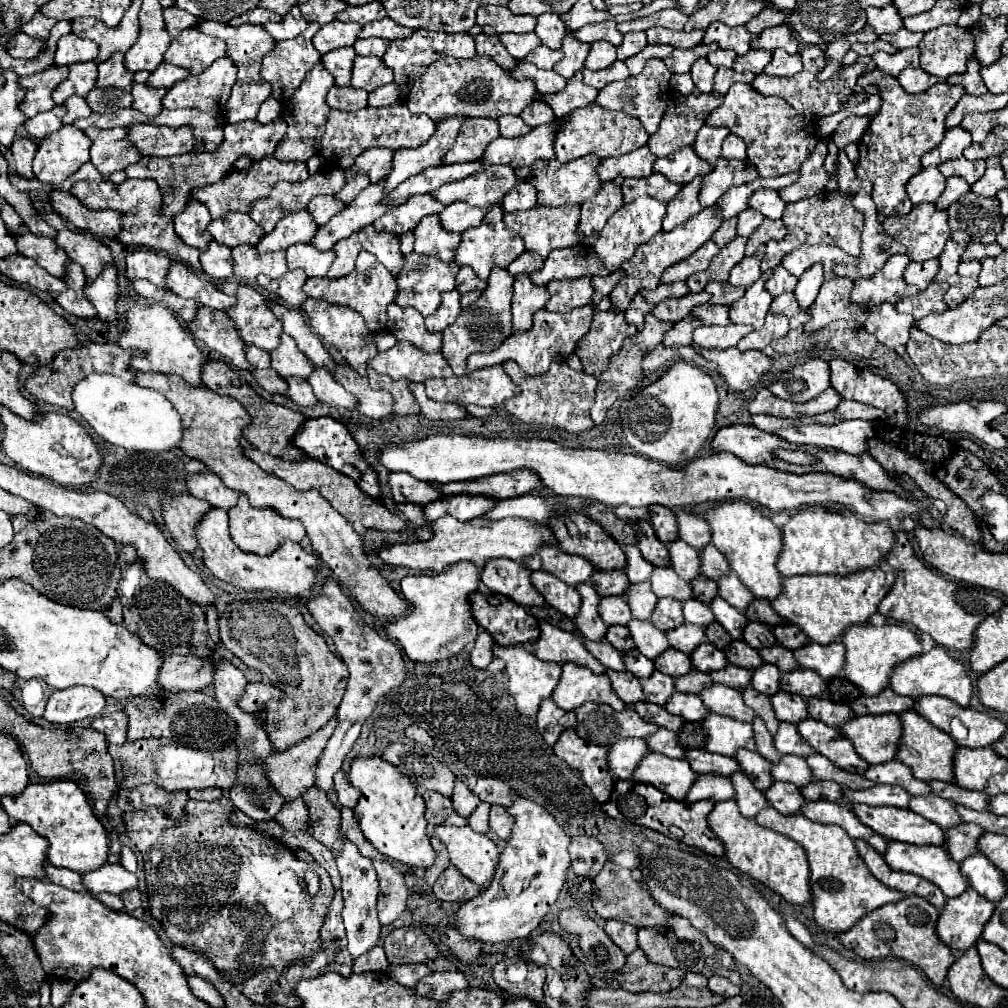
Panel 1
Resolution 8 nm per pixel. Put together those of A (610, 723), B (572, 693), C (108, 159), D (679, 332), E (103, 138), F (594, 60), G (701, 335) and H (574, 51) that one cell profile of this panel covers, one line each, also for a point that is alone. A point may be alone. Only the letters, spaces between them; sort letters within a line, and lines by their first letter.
A
B
C E
D
F
G
H

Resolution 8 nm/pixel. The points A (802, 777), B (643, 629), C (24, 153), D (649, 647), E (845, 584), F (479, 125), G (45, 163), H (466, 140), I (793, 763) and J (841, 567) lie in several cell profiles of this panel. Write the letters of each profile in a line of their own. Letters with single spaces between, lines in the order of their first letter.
A I
B D
C
E
F H
G
J

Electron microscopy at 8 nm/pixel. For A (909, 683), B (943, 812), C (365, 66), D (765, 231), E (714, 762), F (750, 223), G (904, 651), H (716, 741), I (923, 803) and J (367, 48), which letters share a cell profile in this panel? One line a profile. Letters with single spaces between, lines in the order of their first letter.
A
B I
C
D
E
F
G
H
J

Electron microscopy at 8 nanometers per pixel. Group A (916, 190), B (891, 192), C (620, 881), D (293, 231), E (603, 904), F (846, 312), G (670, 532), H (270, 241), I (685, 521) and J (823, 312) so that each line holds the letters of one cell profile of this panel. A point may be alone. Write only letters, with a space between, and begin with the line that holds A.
A
B
C E
D H
F J
G
I

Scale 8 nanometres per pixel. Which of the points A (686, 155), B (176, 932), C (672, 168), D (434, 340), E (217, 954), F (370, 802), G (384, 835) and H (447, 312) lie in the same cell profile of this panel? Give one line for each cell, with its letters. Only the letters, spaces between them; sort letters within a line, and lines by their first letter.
A C
B E
D
F G
H

